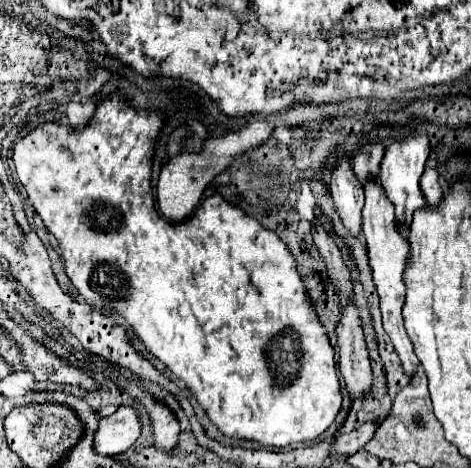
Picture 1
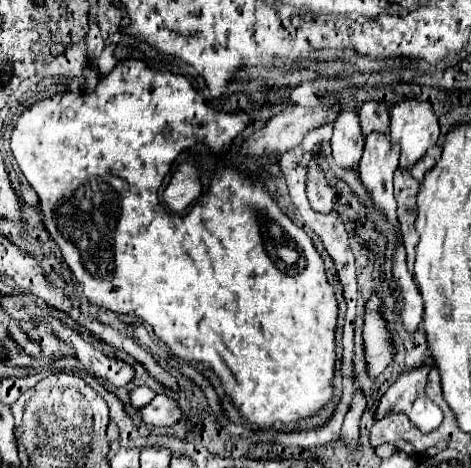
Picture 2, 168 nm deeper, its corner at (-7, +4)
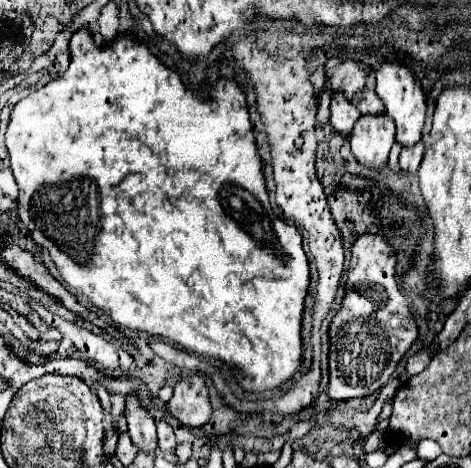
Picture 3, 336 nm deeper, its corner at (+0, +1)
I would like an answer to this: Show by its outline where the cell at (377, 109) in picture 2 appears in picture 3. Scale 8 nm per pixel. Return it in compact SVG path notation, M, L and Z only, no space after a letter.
M362 90L356 98L352 98L352 104L362 114L384 114L384 104L378 100L374 90Z

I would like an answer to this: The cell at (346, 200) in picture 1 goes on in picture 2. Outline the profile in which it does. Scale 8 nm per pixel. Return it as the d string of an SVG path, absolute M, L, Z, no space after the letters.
M341 111L333 123L331 137L333 159L339 167L357 169L359 157L363 153L363 133L359 125L357 111Z

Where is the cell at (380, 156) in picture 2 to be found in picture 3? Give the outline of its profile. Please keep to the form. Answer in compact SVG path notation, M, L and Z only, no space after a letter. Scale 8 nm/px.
M386 114L362 116L350 136L352 154L358 164L380 170L388 164L388 152L394 146L394 124Z

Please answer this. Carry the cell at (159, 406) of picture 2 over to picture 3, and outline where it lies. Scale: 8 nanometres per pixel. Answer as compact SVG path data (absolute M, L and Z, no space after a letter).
M186 376L174 386L170 402L166 402L166 412L180 424L191 428L206 425L212 406L208 402L208 388L202 376Z

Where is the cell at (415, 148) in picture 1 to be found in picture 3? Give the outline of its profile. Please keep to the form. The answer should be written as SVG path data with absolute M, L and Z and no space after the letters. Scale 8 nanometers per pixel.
M382 64L376 72L376 94L386 106L386 114L396 122L396 142L402 148L410 148L422 138L422 128L426 120L426 98L420 80L406 68L398 64Z

